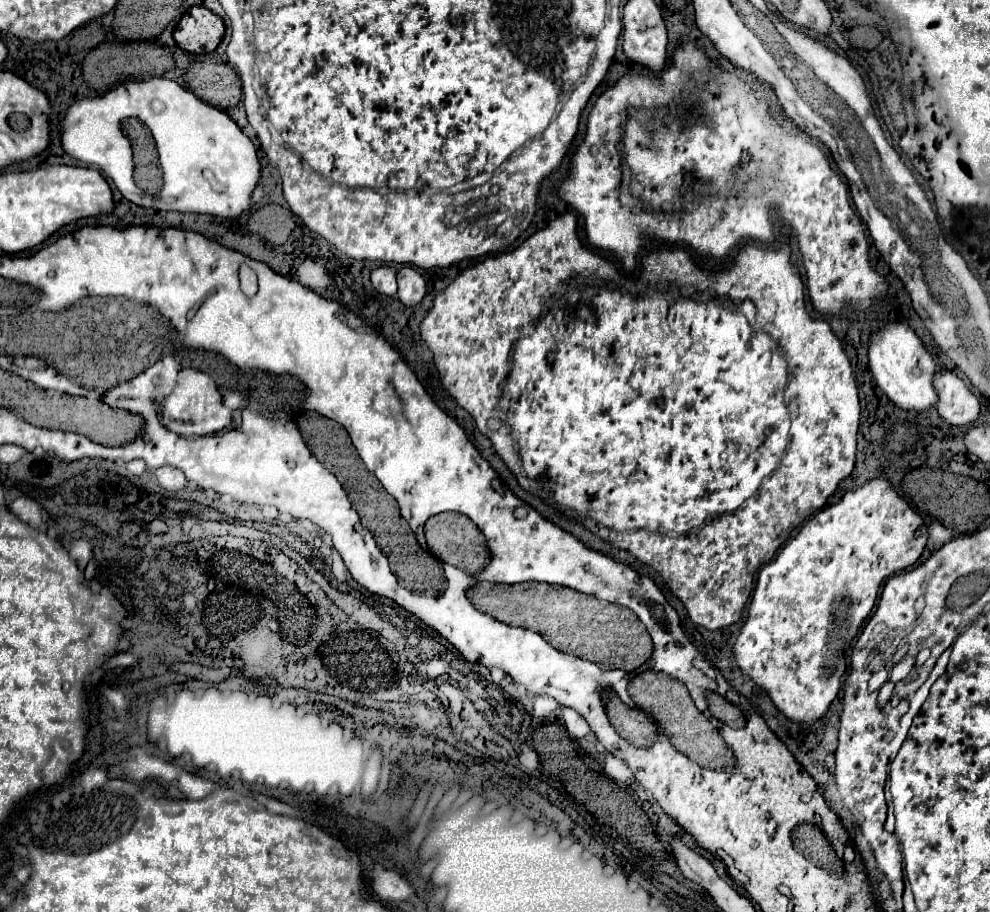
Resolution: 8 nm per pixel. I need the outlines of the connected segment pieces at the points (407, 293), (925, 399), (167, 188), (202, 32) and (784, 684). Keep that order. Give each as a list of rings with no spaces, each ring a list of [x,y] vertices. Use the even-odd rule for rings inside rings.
[[[403,266],[397,272],[397,282],[399,282],[397,298],[405,306],[413,306],[413,304],[421,302],[421,298],[425,296],[425,280],[423,280],[423,276],[415,268]]]
[[[889,324],[873,334],[869,342],[869,368],[879,384],[879,388],[887,394],[887,398],[905,412],[927,412],[937,408],[937,390],[935,390],[935,374],[937,366],[915,336],[915,332],[907,324]]]
[[[149,78],[149,80],[127,80],[103,94],[97,96],[81,96],[73,100],[63,114],[61,120],[61,146],[65,154],[71,158],[83,162],[85,166],[97,166],[105,176],[113,180],[117,190],[123,194],[125,200],[145,206],[145,208],[155,208],[155,210],[179,210],[179,212],[195,212],[195,214],[211,214],[219,218],[237,218],[251,206],[251,192],[259,180],[259,160],[255,154],[253,142],[241,132],[241,128],[219,108],[199,100],[191,90],[179,86],[175,80],[169,78]],[[137,116],[145,126],[151,130],[155,142],[157,142],[157,152],[159,152],[159,162],[165,162],[163,172],[163,186],[155,194],[147,194],[141,188],[133,184],[133,162],[131,162],[131,144],[121,132],[121,120]]]
[[[193,6],[179,20],[173,38],[179,48],[191,54],[205,54],[217,48],[223,38],[223,32],[223,20],[217,14],[203,6]]]
[[[869,480],[855,492],[845,492],[837,506],[827,506],[811,516],[795,538],[791,538],[775,560],[759,570],[753,590],[749,618],[733,646],[739,668],[761,686],[775,706],[795,722],[819,720],[841,688],[845,652],[859,626],[871,614],[881,582],[911,566],[923,552],[927,526],[923,518],[897,496],[887,480]]]

